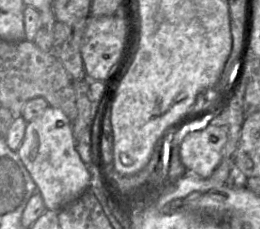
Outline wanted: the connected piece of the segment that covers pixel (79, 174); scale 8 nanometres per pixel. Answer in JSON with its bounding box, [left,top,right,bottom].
[17,106,91,211]

